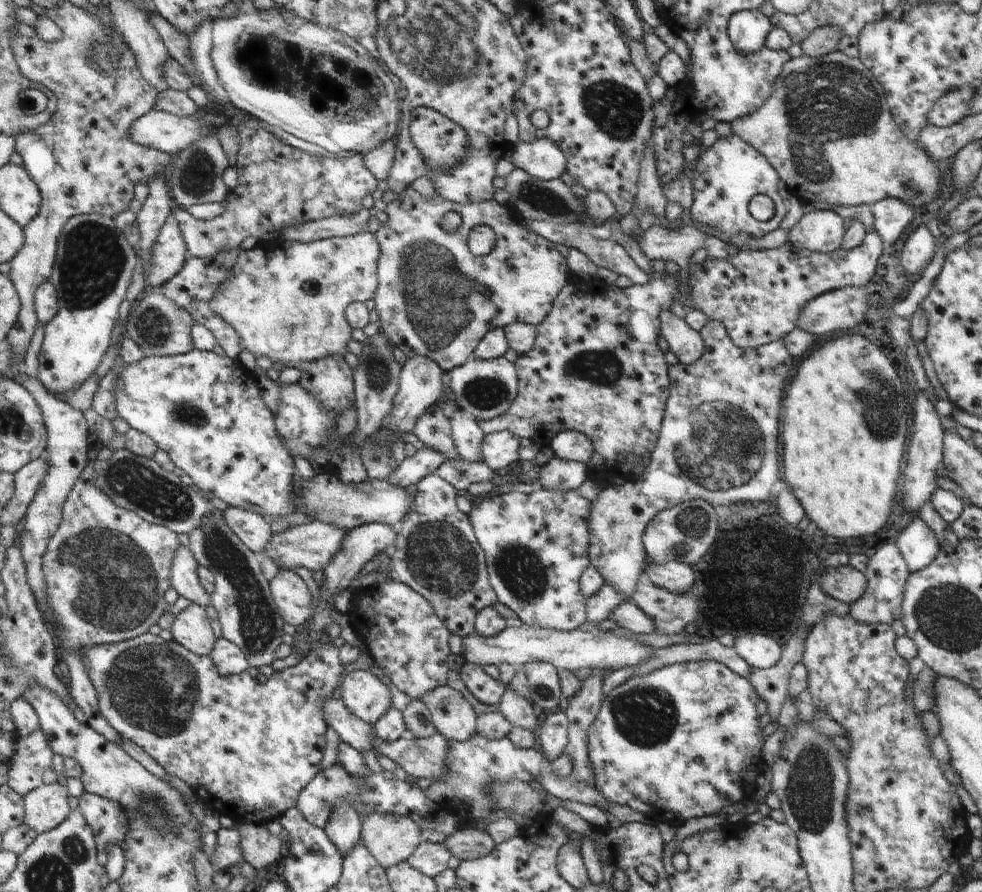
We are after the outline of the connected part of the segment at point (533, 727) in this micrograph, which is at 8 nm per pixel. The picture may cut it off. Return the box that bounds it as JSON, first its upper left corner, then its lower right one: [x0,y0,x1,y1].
[497,686,539,732]

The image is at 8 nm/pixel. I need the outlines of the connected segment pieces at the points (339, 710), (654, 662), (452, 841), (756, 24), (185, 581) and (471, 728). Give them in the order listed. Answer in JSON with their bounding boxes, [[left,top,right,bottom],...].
[[321,698,375,752],[603,640,755,694],[443,828,495,862],[727,10,773,56],[173,546,213,608],[423,686,477,740]]

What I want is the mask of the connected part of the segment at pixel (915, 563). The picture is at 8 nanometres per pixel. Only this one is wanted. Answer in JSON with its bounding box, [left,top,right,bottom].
[895,512,939,574]

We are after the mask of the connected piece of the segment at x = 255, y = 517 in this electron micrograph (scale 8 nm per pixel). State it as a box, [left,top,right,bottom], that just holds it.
[225,508,273,556]

